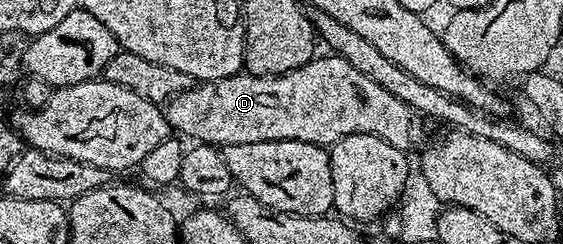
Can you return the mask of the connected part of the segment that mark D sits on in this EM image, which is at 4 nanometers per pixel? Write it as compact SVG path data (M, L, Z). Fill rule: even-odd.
M335 54L326 56L325 60L313 58L309 64L298 66L298 70L290 70L281 76L237 74L230 78L197 83L189 92L176 96L168 103L168 125L173 133L189 141L213 146L267 140L297 140L331 146L350 134L370 134L390 142L390 146L394 146L399 152L408 154L411 153L411 148L419 149L425 143L424 116L402 99L390 94L390 91L383 89L373 79L359 73L342 57Z

